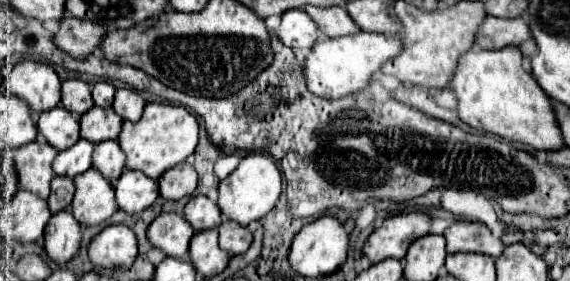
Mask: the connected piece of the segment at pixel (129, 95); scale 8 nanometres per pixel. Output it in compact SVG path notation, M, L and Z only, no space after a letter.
M116 89L116 97L114 97L114 111L122 117L122 119L128 119L128 121L138 121L142 117L142 111L144 111L144 105L146 101L140 97L138 91L134 89Z

